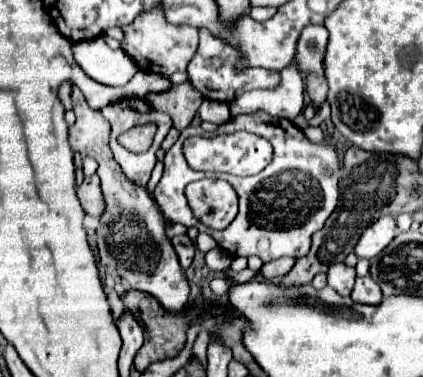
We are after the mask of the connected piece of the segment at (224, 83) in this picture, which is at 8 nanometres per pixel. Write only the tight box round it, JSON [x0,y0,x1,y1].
[188,28,280,102]

